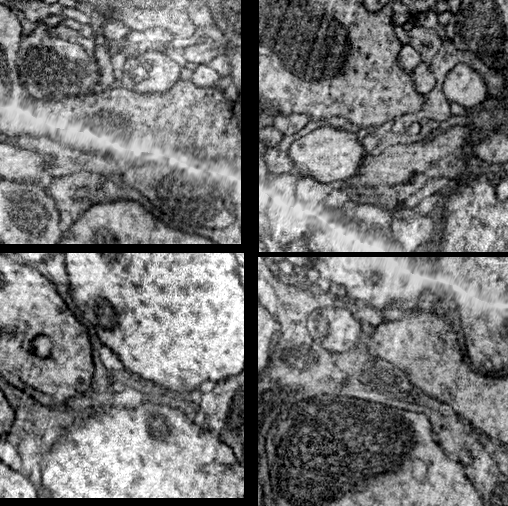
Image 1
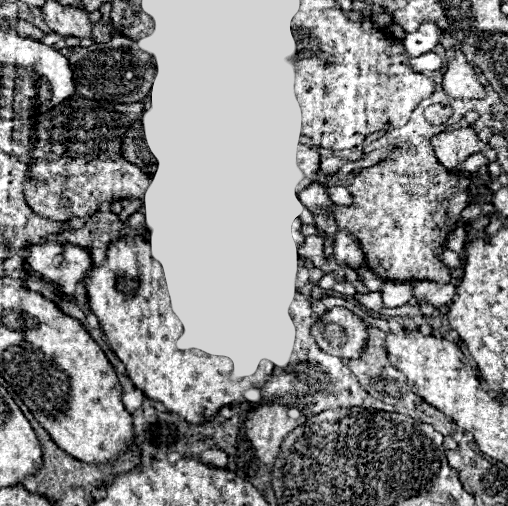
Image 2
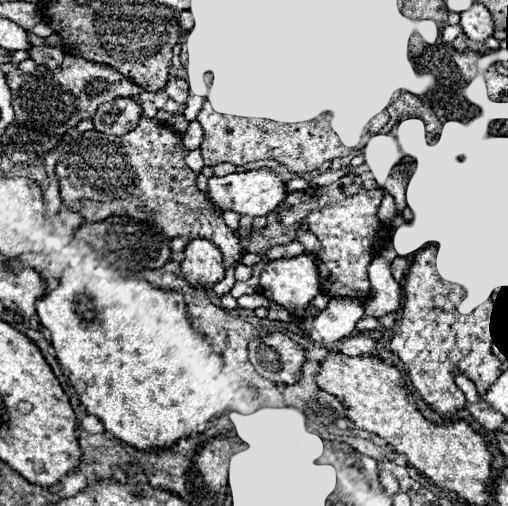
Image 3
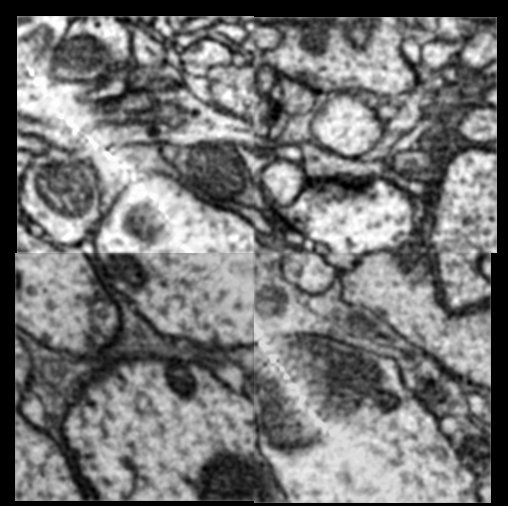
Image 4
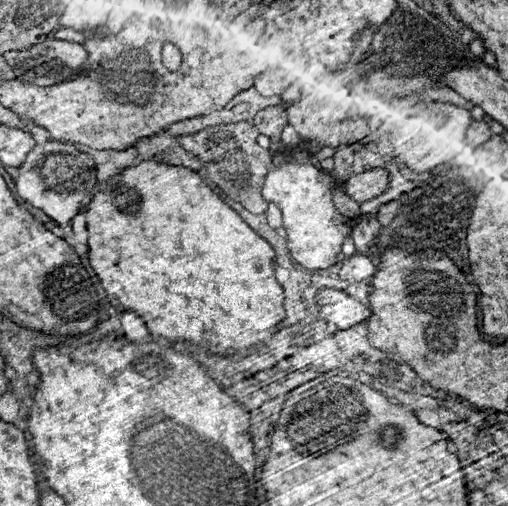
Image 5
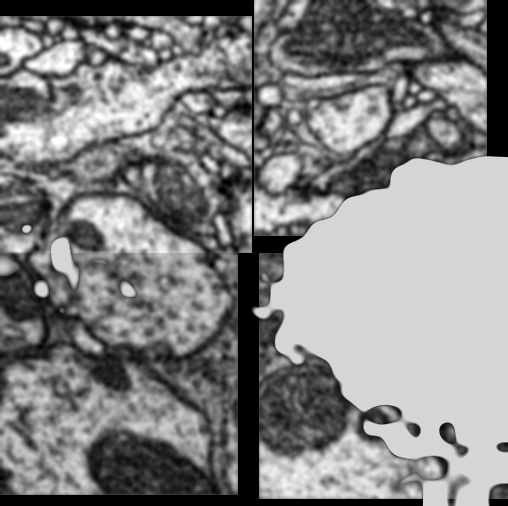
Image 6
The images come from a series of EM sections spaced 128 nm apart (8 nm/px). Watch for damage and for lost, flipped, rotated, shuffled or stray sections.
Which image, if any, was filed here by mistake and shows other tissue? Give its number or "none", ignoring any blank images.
none

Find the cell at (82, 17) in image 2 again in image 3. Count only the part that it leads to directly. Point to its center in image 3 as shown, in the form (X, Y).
(9, 37)

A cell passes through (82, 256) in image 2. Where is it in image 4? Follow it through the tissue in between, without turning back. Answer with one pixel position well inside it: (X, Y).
(58, 192)

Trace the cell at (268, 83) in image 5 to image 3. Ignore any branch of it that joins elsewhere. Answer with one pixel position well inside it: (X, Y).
(117, 117)

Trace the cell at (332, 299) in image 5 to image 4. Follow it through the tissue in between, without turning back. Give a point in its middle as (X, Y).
(307, 269)

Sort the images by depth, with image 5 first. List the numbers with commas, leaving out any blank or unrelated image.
5, 6, 4, 1, 3, 2

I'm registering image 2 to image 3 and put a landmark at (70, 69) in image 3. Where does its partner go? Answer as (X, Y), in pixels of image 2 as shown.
(120, 46)

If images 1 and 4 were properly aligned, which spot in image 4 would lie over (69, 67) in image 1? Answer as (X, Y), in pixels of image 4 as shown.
(121, 51)

